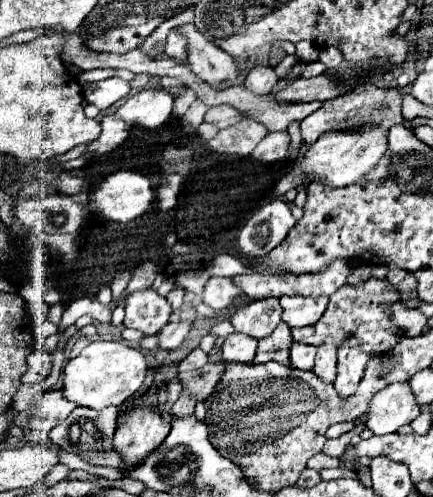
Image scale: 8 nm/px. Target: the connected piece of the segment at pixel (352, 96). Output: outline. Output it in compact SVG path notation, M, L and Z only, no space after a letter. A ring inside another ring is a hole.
M364 83L340 97L324 101L318 111L308 115L300 123L300 129L302 129L302 141L310 145L322 133L328 133L328 131L360 131L362 127L380 127L388 131L392 125L404 125L404 127L414 125L414 121L406 121L402 117L402 93L396 87L382 89L382 87Z

